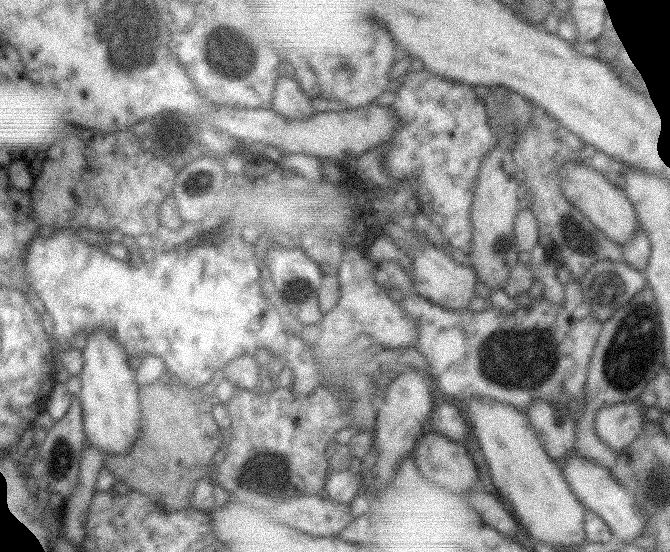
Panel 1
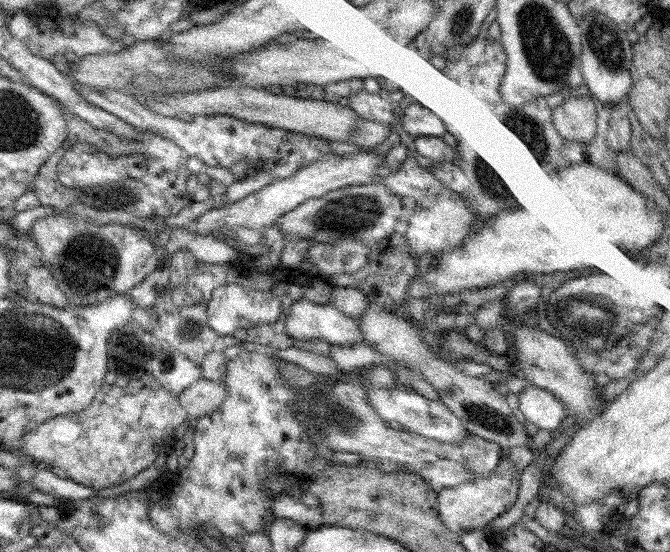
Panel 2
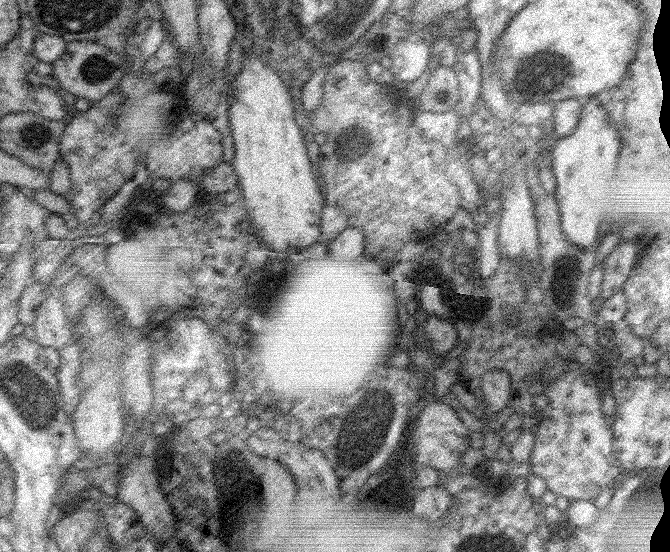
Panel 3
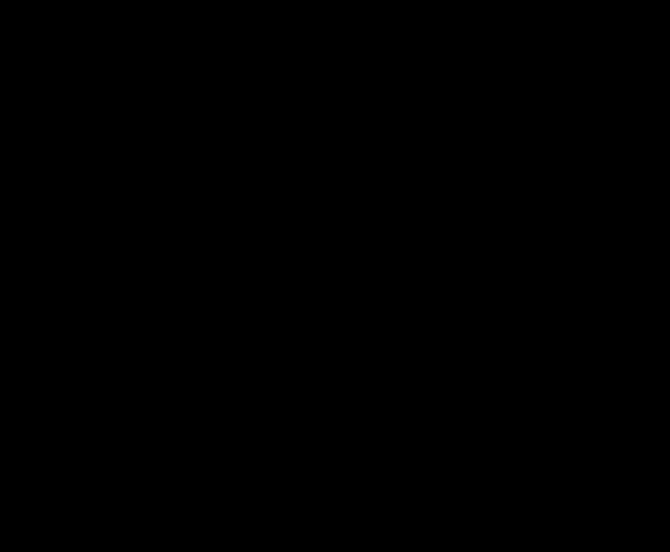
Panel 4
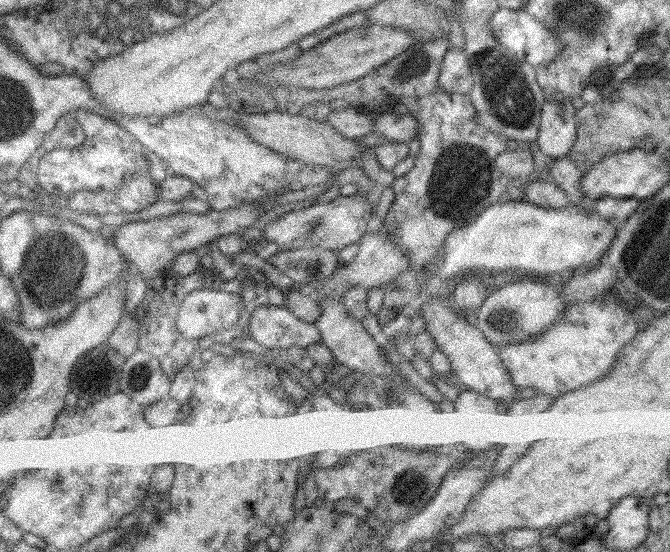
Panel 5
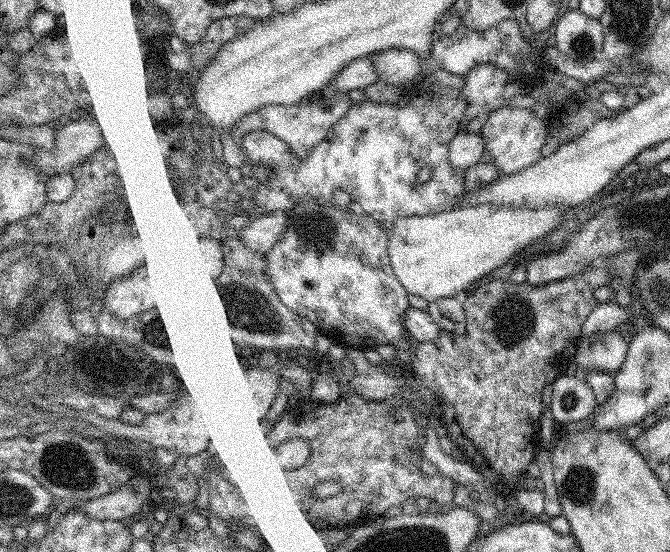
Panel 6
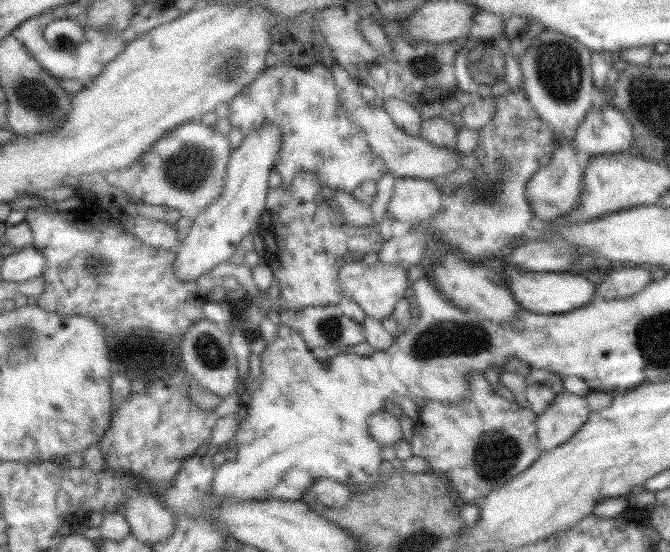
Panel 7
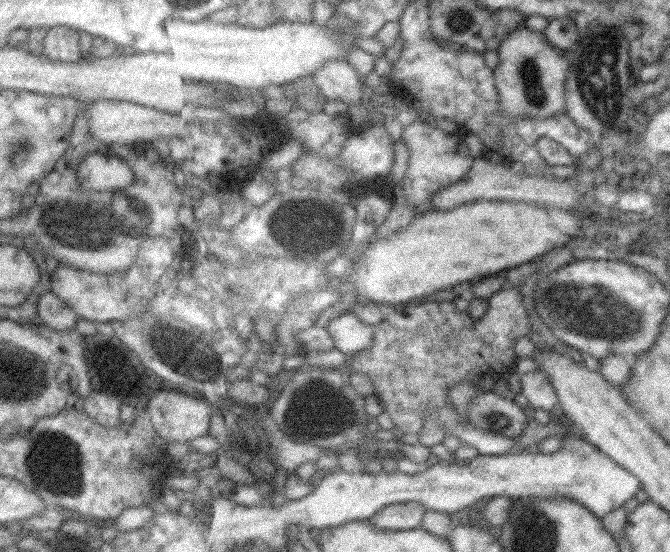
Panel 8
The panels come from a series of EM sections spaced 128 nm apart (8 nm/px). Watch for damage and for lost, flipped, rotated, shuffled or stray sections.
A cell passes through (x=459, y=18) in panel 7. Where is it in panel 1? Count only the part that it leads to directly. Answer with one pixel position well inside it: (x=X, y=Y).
(x=609, y=210)

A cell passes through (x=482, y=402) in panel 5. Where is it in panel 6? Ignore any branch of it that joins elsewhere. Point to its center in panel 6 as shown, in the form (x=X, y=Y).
(x=608, y=353)

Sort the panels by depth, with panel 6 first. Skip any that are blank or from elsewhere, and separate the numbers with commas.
6, 3, 8, 2, 5, 1, 7

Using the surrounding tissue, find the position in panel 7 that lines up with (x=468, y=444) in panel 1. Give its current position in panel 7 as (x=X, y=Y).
(x=559, y=266)

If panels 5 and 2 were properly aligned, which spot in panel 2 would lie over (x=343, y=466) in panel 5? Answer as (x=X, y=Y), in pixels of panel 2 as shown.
(x=392, y=425)

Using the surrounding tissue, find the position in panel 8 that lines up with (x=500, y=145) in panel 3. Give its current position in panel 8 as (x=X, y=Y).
(x=455, y=476)

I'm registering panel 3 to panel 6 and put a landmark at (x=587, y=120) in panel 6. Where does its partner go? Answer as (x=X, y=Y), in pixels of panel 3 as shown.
(x=168, y=64)

